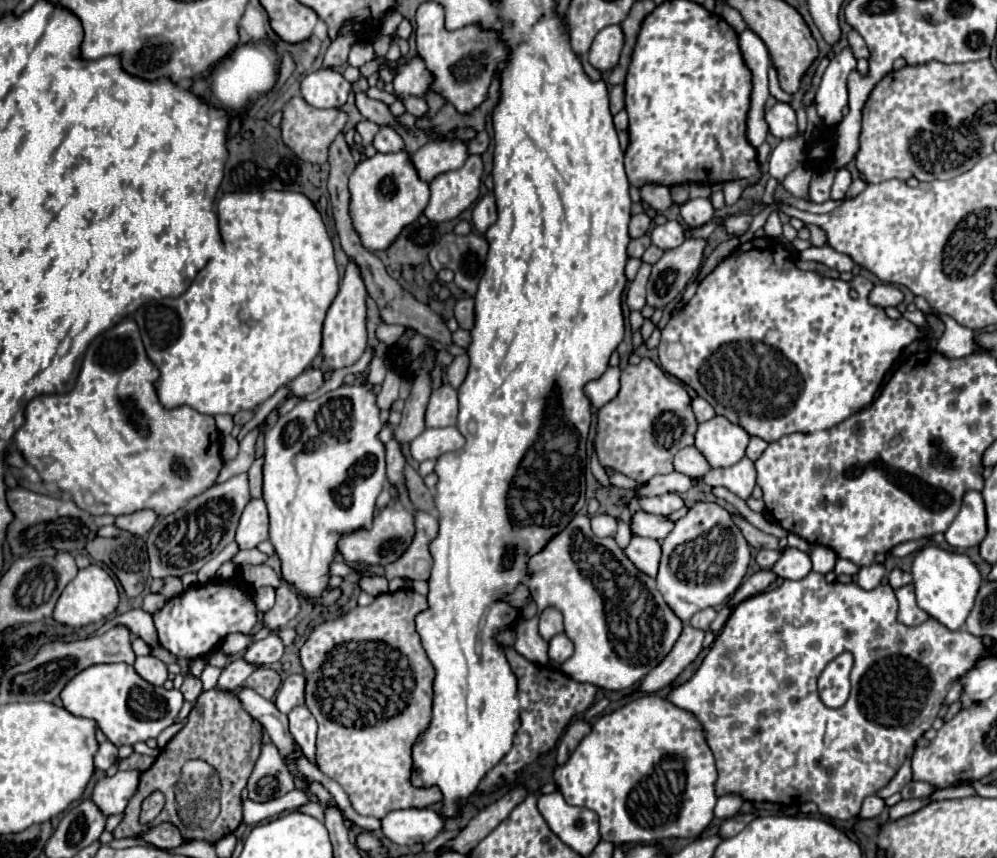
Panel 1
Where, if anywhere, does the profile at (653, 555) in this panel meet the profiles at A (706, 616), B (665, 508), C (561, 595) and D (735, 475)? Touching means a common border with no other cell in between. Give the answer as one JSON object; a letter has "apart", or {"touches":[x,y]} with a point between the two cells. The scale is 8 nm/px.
{"A":"apart","B":"apart","C":{"touches":[635,565]},"D":"apart"}

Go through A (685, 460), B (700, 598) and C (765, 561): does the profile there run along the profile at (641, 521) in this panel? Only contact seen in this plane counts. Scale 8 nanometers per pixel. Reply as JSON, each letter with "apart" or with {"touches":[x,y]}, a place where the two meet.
{"A":"apart","B":{"touches":[669,532]},"C":"apart"}

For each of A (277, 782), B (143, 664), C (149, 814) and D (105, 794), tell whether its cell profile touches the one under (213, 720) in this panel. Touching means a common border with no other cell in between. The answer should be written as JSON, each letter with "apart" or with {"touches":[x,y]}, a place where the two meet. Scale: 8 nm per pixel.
{"A":{"touches":[252,769]},"B":"apart","C":{"touches":[142,803]},"D":{"touches":[135,792]}}

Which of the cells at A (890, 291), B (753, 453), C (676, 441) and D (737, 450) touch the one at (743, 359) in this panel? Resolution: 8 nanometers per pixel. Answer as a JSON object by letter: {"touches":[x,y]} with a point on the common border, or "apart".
{"A":{"touches":[869,298]},"B":{"touches":[761,438]},"C":{"touches":[673,378]},"D":{"touches":[735,423]}}

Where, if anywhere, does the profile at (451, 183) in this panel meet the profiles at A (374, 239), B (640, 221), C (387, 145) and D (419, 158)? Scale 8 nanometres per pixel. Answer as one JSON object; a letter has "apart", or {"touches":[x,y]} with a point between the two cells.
{"A":{"touches":[429,198]},"B":"apart","C":"apart","D":{"touches":[451,170]}}

